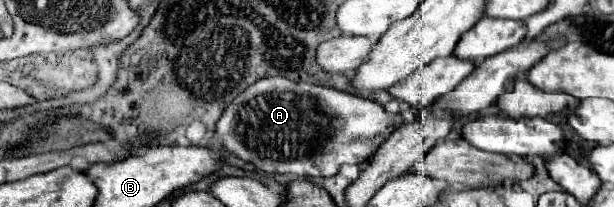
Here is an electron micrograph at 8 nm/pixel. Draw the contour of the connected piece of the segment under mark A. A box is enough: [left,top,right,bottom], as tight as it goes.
[216,78,402,176]

